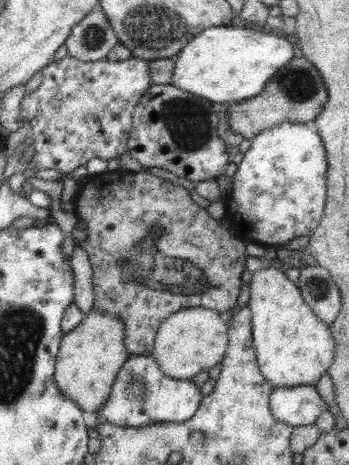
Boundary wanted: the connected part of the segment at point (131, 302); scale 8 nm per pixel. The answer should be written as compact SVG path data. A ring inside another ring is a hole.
M124 169L90 175L78 188L74 212L88 225L88 238L80 244L90 257L94 284L94 309L119 315L124 321L124 344L132 356L154 352L160 325L180 309L202 307L224 315L237 304L248 254L241 236L230 235L219 220L199 206L190 192L160 172Z

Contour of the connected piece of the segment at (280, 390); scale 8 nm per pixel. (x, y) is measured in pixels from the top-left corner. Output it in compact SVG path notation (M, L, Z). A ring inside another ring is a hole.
M312 385L275 387L269 398L269 407L280 422L290 427L315 424L318 416L329 408Z

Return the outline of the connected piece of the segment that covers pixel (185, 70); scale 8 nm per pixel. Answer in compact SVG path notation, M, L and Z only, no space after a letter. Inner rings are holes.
M249 25L245 28L212 26L195 35L177 56L172 85L212 102L228 104L260 94L266 82L294 58L294 48L281 33L257 32Z

